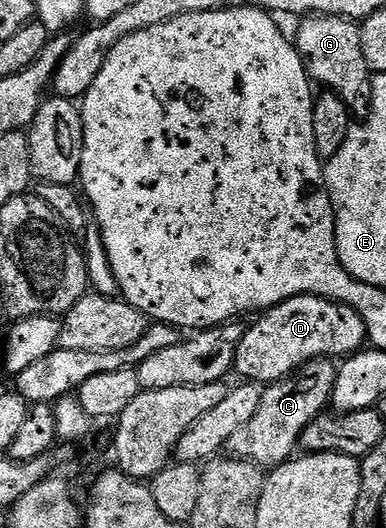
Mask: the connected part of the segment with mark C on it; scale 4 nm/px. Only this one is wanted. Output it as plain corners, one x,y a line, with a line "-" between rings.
328,359
309,361
283,381
271,382
261,392
258,409
254,411
254,417
248,425
238,427
238,431
230,435
226,446
227,452
233,457
239,457
241,461
250,461
253,465
261,467
283,465
297,452
301,431
317,414
329,408
334,382
336,369
333,362

